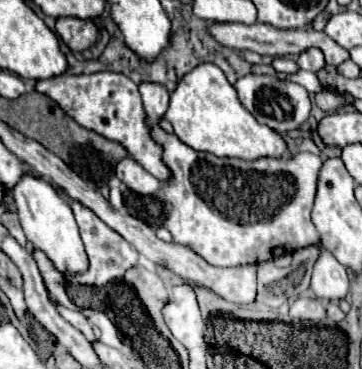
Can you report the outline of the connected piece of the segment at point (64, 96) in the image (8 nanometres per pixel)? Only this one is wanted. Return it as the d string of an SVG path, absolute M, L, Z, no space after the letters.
M111 71L93 73L93 75L61 75L61 77L37 81L35 89L51 97L69 117L73 117L85 129L91 129L103 135L105 139L123 145L127 153L159 181L165 181L169 177L167 167L163 165L161 159L163 149L159 149L159 145L155 145L155 141L151 141L151 135L147 133L139 89L129 77Z

